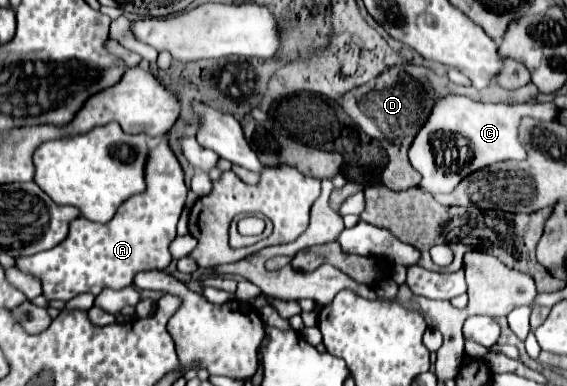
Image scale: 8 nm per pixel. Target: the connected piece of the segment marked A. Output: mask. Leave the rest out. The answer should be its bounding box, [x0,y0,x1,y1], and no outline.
[16,137,188,301]

